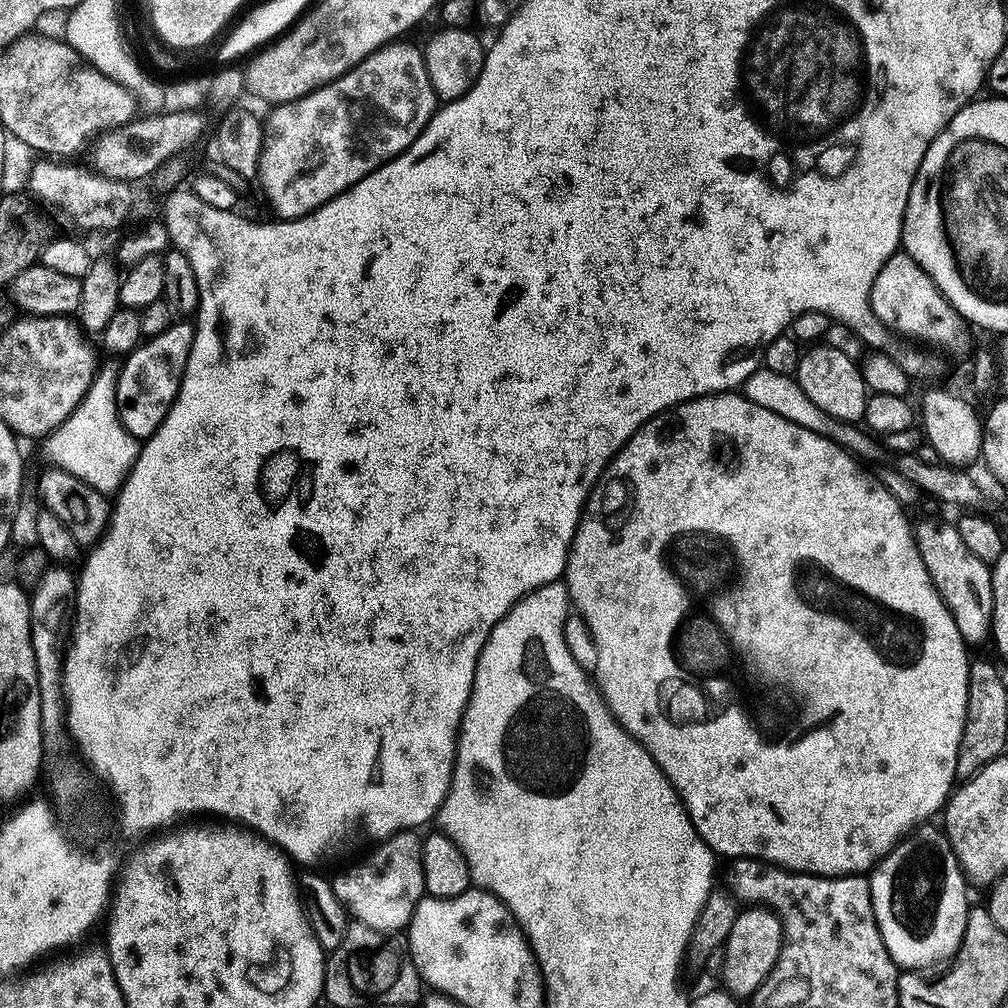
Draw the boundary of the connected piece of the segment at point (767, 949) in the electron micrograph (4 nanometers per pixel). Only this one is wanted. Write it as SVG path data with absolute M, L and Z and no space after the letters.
M768 906L745 907L739 913L733 929L730 930L728 940L723 945L723 987L737 998L751 997L764 985L764 979L772 973L780 957L780 949L783 947L784 927L780 925L780 918L772 908Z

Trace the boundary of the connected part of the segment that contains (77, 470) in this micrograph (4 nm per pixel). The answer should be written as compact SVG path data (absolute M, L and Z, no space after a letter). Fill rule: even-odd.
M97 379L71 414L47 437L48 456L55 467L63 468L96 492L112 494L124 483L138 451L138 440L124 428L111 379Z

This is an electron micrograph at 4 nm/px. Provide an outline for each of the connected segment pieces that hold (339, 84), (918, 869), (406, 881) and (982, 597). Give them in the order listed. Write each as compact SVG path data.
M392 42L368 55L368 64L358 64L337 76L328 84L322 84L299 100L279 104L271 109L264 125L264 149L260 154L263 172L258 181L282 220L296 220L310 214L326 202L342 194L359 180L366 178L387 160L401 156L422 134L422 130L436 113L438 97L430 84L424 65L424 53L404 42Z
M925 822L903 837L871 869L868 881L886 950L893 962L904 970L924 970L927 964L955 957L966 930L969 885L948 837L934 825Z
M405 830L402 832L396 832L393 836L388 837L387 840L379 843L375 848L377 848L370 856L366 857L364 861L361 862L357 868L352 868L349 870L345 876L340 876L337 880L333 879L331 881L332 889L334 890L334 894L338 899L340 899L341 904L344 905L349 917L353 921L361 920L362 923L365 924L368 928L373 928L376 932L392 932L388 934L396 934L396 931L407 929L408 923L412 920L412 915L414 914L414 910L418 906L418 902L423 900L426 895L426 889L424 887L424 871L422 870L422 860L420 858L420 845L422 843L421 837L417 833L412 830Z
M920 520L914 524L914 537L918 554L930 574L932 584L938 590L938 594L944 599L944 605L952 611L954 622L962 634L965 642L974 644L976 640L988 640L992 631L992 570L989 565L977 558L966 542L962 542L962 534L958 534L955 523L947 524L944 520Z

